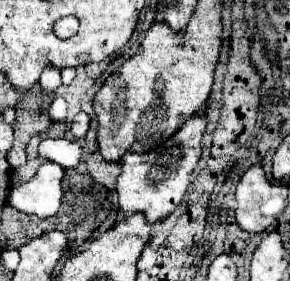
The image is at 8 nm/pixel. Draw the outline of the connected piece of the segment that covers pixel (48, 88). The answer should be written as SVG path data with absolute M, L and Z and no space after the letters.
M48 68L48 70L42 72L42 76L40 76L42 94L52 94L60 84L62 84L62 80L60 80L60 72L58 72L58 70Z

